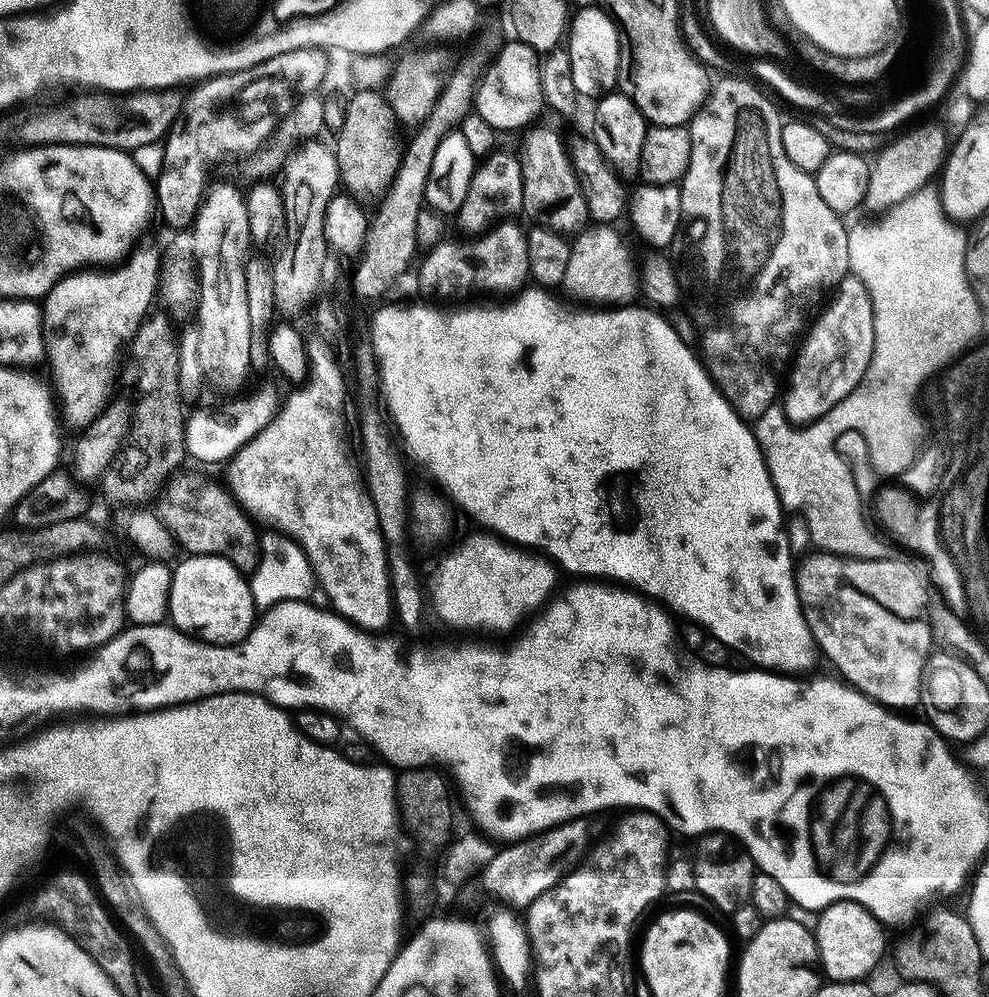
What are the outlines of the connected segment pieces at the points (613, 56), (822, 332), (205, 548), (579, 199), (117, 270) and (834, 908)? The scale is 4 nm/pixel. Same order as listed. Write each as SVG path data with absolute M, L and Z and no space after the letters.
M603 7L582 8L571 17L566 29L566 49L574 90L580 98L607 96L617 87L616 75L620 69L620 29Z
M849 274L836 285L831 296L832 301L828 305L826 305L827 303L823 305L823 308L825 307L824 313L813 324L810 324L810 327L807 329L806 335L803 337L803 340L805 339L804 345L802 345L802 340L794 359L791 361L790 371L786 376L786 387L782 392L782 400L784 396L784 401L782 401L784 417L797 426L811 424L818 417L825 416L833 406L838 402L842 402L842 398L849 396L858 386L861 378L864 377L872 357L874 348L874 316L872 314L870 294L866 290L864 283L857 276Z
M176 470L172 472L172 474L168 477L167 480L163 483L162 487L159 489L158 495L155 497L154 503L154 511L156 516L161 520L164 524L166 530L169 531L170 535L173 536L175 543L179 545L181 548L184 547L183 550L185 553L194 555L194 556L225 556L235 568L239 568L241 570L251 570L256 567L256 558L258 555L258 534L254 532L254 528L250 521L248 521L249 513L245 511L243 507L238 503L235 495L227 487L224 488L219 484L216 480L211 480L208 476L203 476L200 472L184 472L185 470Z
M546 125L530 128L523 133L524 141L518 147L522 170L523 215L528 215L539 227L552 229L561 235L575 233L589 217L588 203L567 147L564 148L559 134Z
M144 244L141 248L136 246L115 266L89 266L81 271L68 273L43 297L46 364L52 367L52 374L56 378L55 387L58 389L63 419L67 423L69 420L76 430L87 428L90 422L104 413L109 403L112 379L116 376L116 359L123 348L125 351L145 316L149 315L153 307L152 298L157 297L161 263L162 252L159 247L156 249L152 244Z
M843 900L820 909L817 928L814 931L820 967L829 981L864 980L880 964L884 956L884 935L886 929L879 924L858 902Z

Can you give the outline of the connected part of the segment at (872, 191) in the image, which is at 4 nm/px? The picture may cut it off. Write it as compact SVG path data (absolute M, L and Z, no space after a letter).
M920 124L909 132L904 132L893 144L885 143L875 153L868 169L868 189L864 204L875 214L883 214L896 204L900 204L910 194L929 187L934 177L943 169L950 151L950 136L940 124Z

